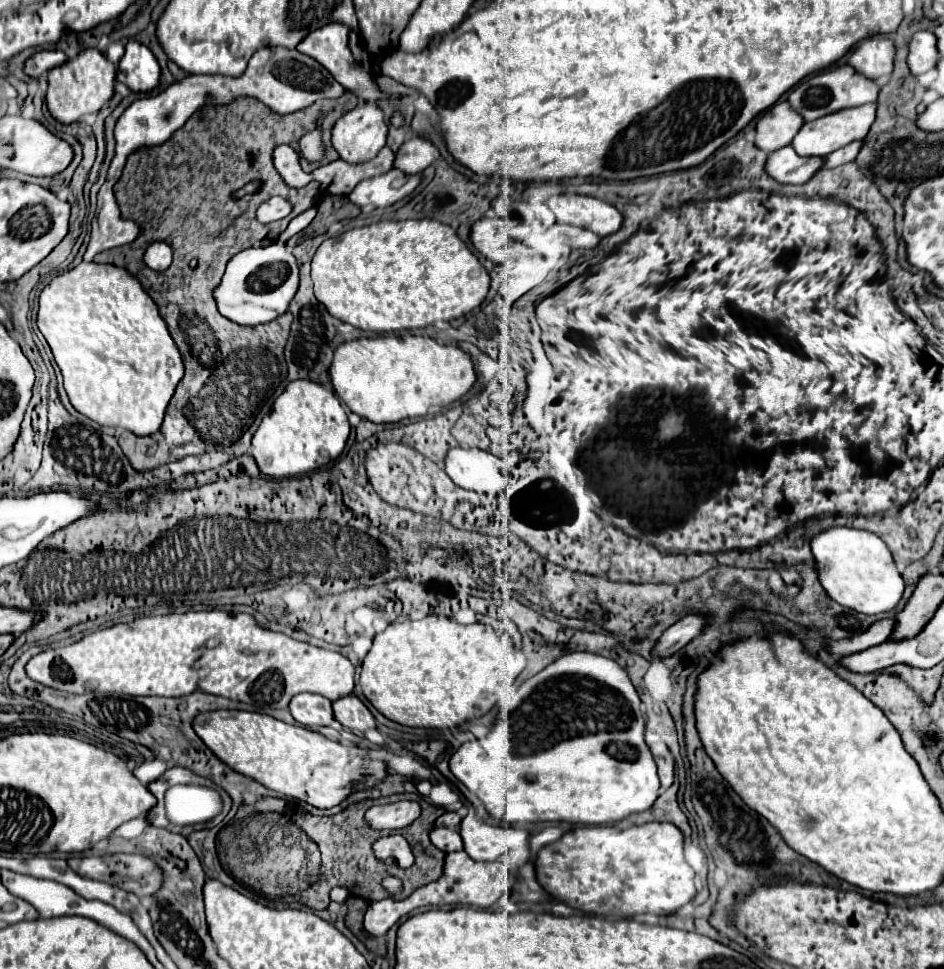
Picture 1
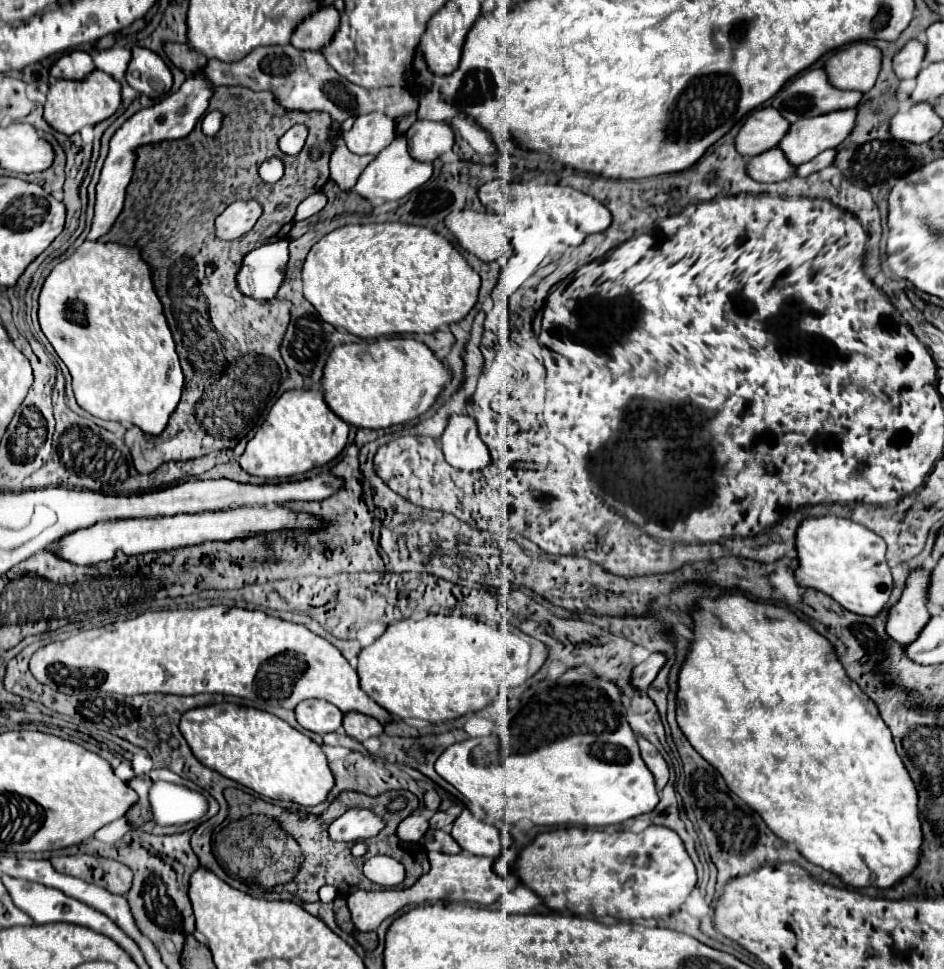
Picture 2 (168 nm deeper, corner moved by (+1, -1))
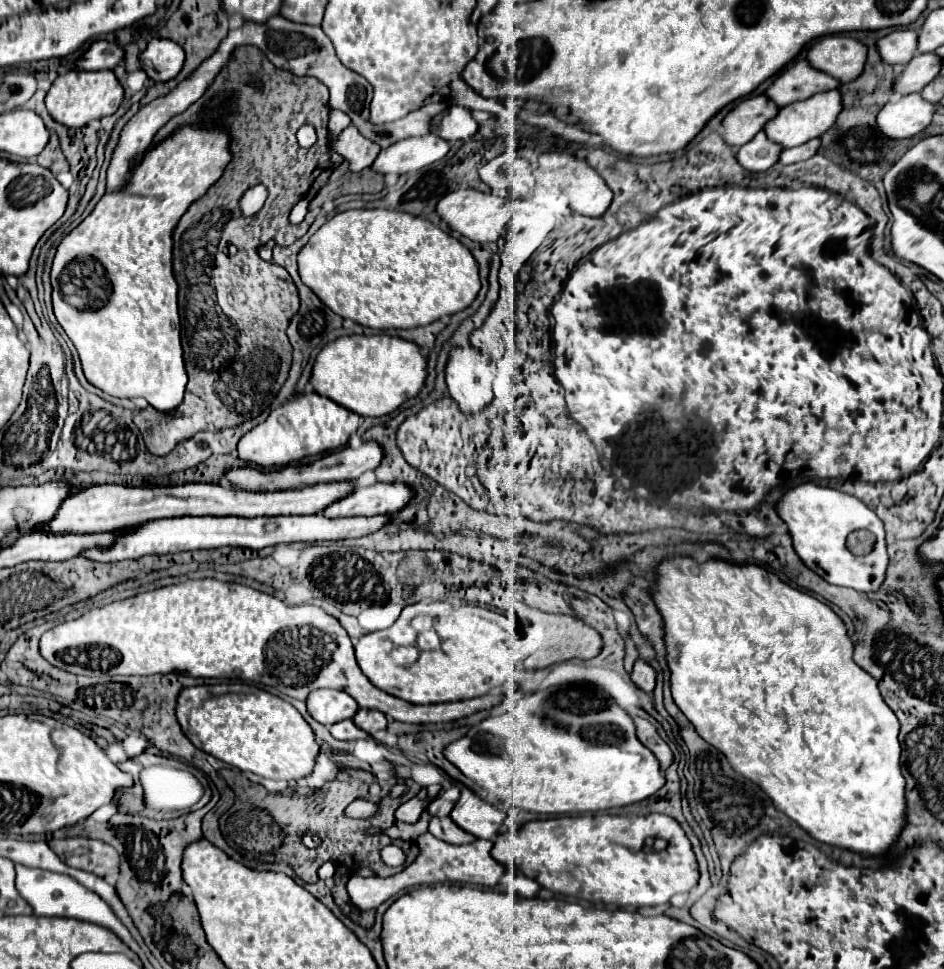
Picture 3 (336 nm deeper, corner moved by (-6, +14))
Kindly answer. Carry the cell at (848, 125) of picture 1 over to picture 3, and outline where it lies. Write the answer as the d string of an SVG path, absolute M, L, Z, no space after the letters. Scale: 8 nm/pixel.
M829 90L829 92L821 92L817 96L811 96L809 100L801 102L801 104L789 104L785 108L781 108L781 112L777 114L777 120L771 120L765 126L767 136L789 148L789 146L799 146L805 144L813 138L819 138L821 134L825 134L829 128L833 128L833 124L837 122L837 116L843 112L843 96L839 90Z

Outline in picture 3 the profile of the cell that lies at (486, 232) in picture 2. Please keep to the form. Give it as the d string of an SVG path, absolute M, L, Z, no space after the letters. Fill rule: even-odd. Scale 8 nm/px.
M471 188L455 190L447 196L443 196L437 204L437 212L455 232L459 232L475 242L491 242L491 240L497 242L511 220L507 204L491 204L491 194L483 194L483 192L471 190ZM481 226L489 226L489 228L481 228Z

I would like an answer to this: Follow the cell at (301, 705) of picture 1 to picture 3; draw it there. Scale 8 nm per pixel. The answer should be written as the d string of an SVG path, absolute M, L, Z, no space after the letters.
M313 690L305 702L307 712L325 726L353 718L357 712L357 702L349 694L337 690Z

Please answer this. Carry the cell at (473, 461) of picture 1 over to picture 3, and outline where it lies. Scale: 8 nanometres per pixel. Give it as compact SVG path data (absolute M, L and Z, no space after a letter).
M455 348L449 356L445 374L449 396L463 414L475 416L491 404L493 366L487 364L487 358L477 348Z

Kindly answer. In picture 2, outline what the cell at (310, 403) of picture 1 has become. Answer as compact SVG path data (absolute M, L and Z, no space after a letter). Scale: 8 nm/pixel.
M286 391L270 409L268 419L248 441L240 467L264 479L288 479L324 467L340 455L348 441L348 423L330 411L322 391Z

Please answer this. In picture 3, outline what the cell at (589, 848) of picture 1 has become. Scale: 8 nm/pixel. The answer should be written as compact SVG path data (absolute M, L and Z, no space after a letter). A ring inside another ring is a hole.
M583 814L583 816L561 816L561 818L547 818L547 820L533 820L527 822L521 830L499 834L495 846L491 850L493 858L505 864L511 870L519 870L527 878L533 878L543 888L567 896L575 896L595 904L621 904L621 906L657 906L667 904L671 896L689 892L697 880L697 860L691 848L689 838L685 836L683 828L677 820L665 814L649 814L639 818L617 816L611 818L607 814ZM657 838L667 840L665 850L655 850L653 842Z

